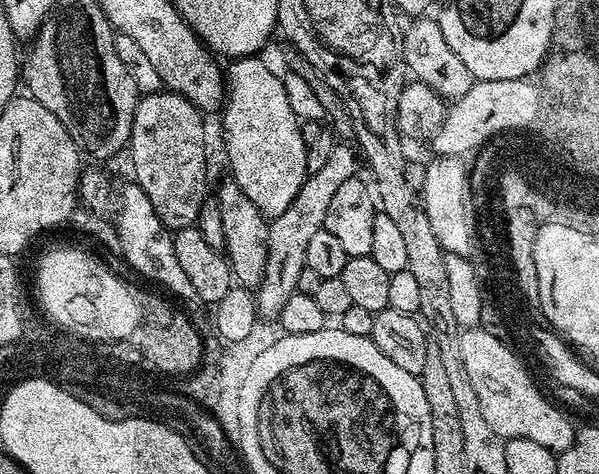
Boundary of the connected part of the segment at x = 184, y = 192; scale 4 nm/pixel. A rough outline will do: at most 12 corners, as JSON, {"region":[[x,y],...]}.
{"region":[[167,89],[136,105],[134,181],[173,232],[210,195],[204,119]]}

